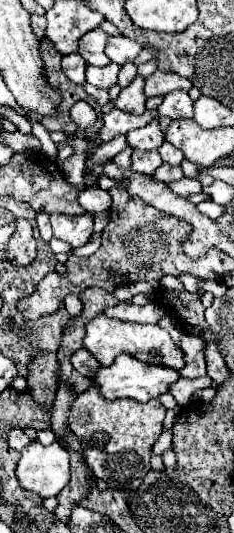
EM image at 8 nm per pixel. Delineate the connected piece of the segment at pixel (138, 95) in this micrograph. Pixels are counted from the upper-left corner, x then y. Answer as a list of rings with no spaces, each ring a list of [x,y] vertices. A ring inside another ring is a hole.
[[[136,76],[126,88],[122,88],[120,96],[116,98],[114,106],[122,112],[128,112],[128,114],[144,114],[144,102],[146,102],[146,96],[144,96],[144,78]]]

